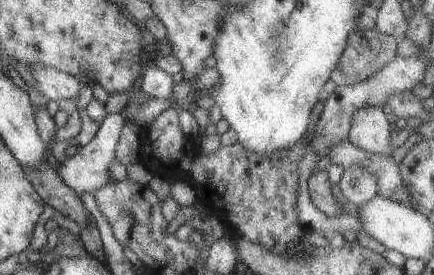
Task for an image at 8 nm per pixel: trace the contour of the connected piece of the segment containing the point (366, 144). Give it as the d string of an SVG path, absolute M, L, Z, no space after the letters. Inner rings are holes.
M384 106L360 109L352 119L347 139L360 150L381 157L391 157L392 126Z

